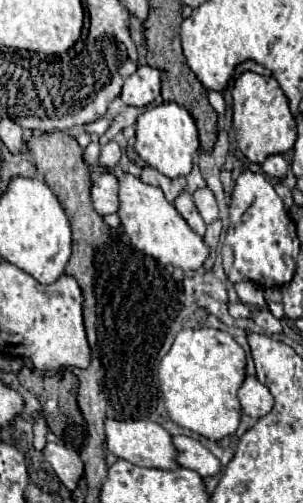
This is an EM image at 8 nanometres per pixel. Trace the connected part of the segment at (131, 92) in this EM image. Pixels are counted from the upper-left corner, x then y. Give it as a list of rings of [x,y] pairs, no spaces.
[[[149,65],[139,67],[131,77],[127,77],[121,99],[133,107],[147,107],[161,101],[159,69],[153,69]]]

